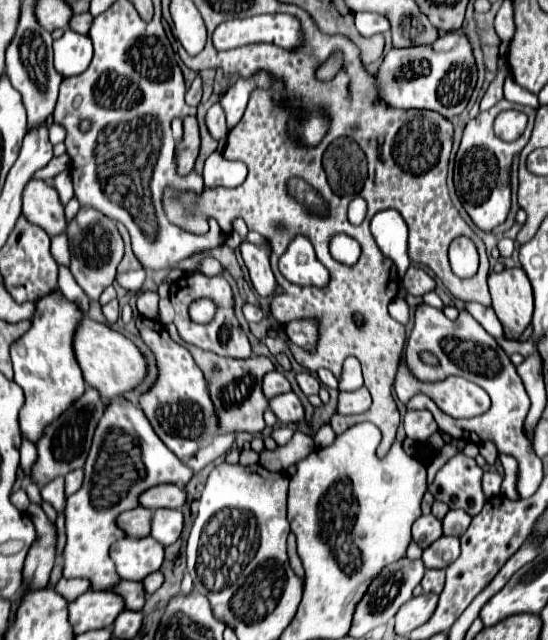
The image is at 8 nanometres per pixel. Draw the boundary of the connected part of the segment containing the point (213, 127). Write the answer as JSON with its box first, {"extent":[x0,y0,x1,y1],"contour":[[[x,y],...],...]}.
{"extent":[205,104,227,140],"contour":[[[219,104],[211,106],[207,116],[205,116],[205,126],[209,130],[209,134],[215,138],[215,140],[221,140],[227,136],[227,126],[225,126],[225,114],[221,110]]]}

